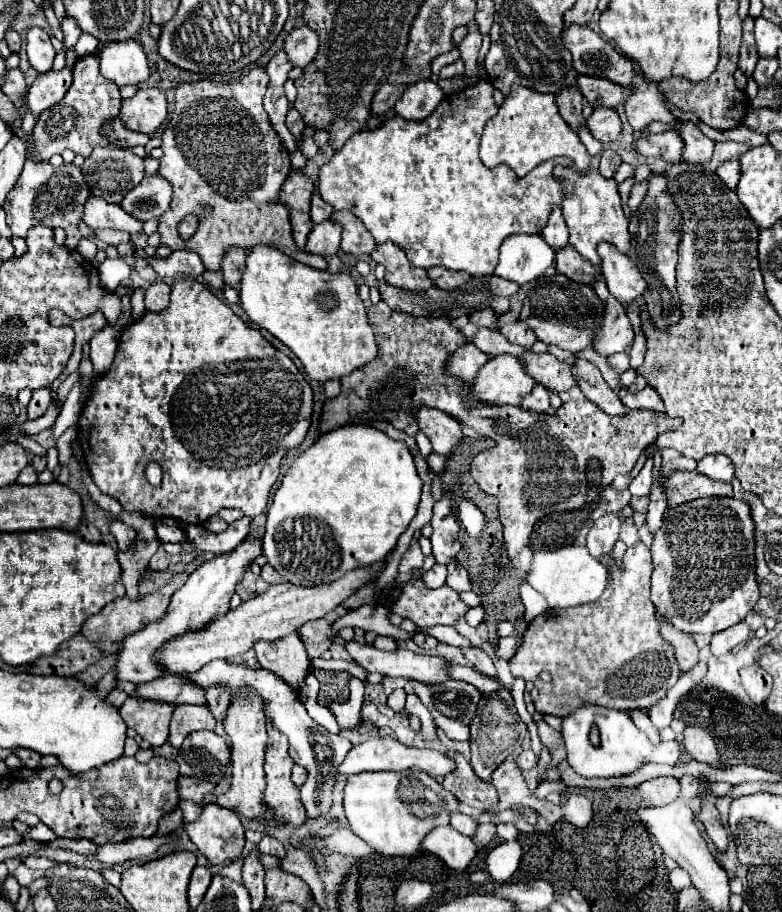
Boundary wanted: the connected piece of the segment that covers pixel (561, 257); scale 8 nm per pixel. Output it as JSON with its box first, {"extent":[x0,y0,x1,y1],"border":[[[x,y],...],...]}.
{"extent":[555,244,601,284],"border":[[[569,244],[555,252],[555,268],[559,274],[565,274],[567,278],[581,282],[581,284],[591,284],[601,274],[597,266],[589,264],[589,260],[585,260]]]}

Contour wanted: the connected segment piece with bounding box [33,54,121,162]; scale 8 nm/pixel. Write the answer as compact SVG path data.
M95 54L79 58L73 68L73 84L65 98L57 106L39 114L33 130L35 158L39 162L49 160L53 154L61 154L63 150L73 150L75 154L87 158L93 148L109 146L109 142L101 136L101 124L119 114L121 94L115 84L109 84L109 80L101 76L97 60L99 56Z

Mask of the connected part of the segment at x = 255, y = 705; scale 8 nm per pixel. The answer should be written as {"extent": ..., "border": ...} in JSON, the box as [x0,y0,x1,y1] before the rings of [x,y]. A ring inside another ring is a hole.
{"extent":[205,688,283,830],"border":[[[241,688],[233,698],[231,706],[225,716],[225,732],[231,738],[231,762],[233,762],[233,780],[231,788],[227,793],[213,795],[208,793],[205,796],[205,804],[213,802],[223,808],[229,808],[237,812],[239,816],[247,820],[257,820],[265,830],[273,826],[281,826],[283,822],[267,808],[263,790],[265,790],[265,772],[263,772],[263,752],[267,744],[267,730],[265,730],[265,712],[263,712],[263,700],[253,688]]]}

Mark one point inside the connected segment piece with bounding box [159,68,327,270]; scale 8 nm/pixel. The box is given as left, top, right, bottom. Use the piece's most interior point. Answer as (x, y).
(220, 154)

